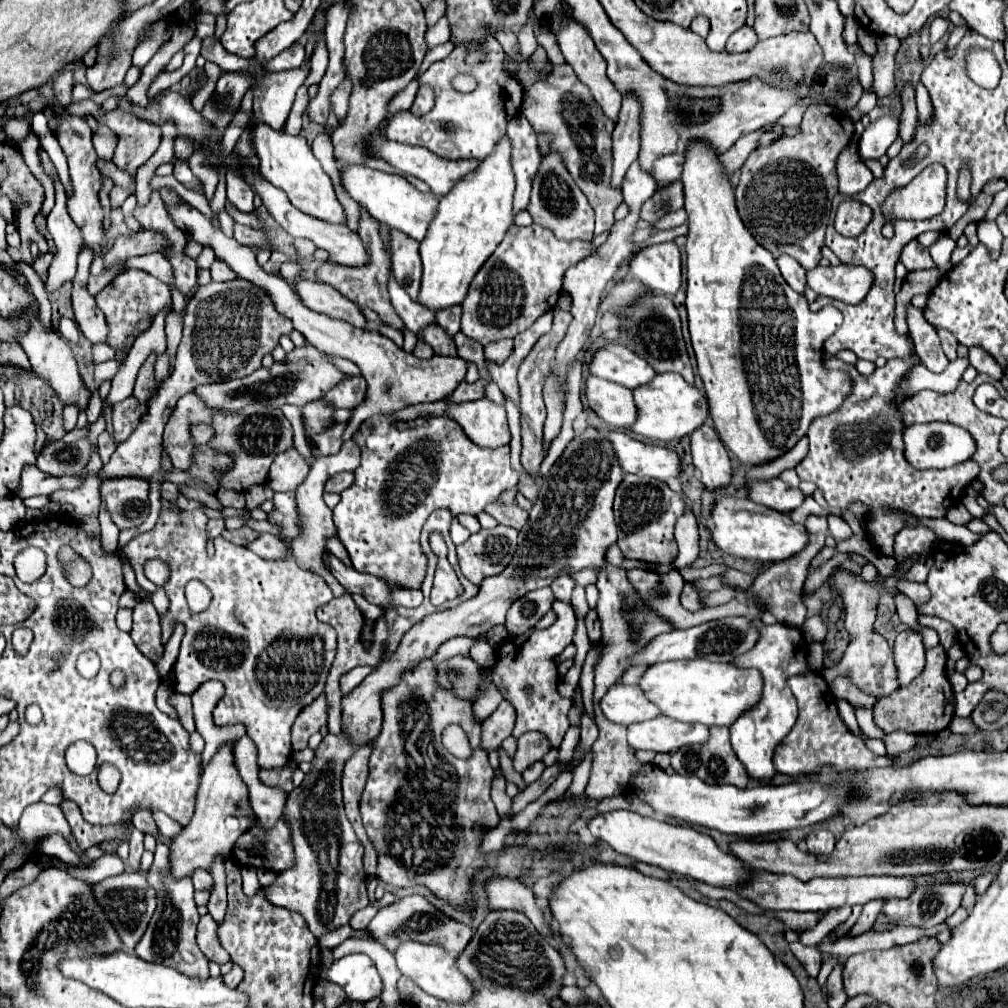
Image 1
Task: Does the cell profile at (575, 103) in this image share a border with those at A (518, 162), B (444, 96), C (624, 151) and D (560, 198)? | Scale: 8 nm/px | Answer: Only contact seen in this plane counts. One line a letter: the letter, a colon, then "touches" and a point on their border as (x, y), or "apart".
A: touches (528, 122)
B: touches (522, 101)
C: touches (612, 162)
D: touches (578, 186)

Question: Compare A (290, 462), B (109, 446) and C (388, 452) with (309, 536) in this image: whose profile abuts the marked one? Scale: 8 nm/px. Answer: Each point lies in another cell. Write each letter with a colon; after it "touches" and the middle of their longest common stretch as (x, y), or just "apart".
A: touches (304, 479)
B: apart
C: touches (360, 452)

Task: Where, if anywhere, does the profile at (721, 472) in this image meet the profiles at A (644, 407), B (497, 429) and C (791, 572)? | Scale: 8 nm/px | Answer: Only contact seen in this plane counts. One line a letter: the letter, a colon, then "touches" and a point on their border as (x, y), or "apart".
A: touches (697, 428)
B: apart
C: apart

